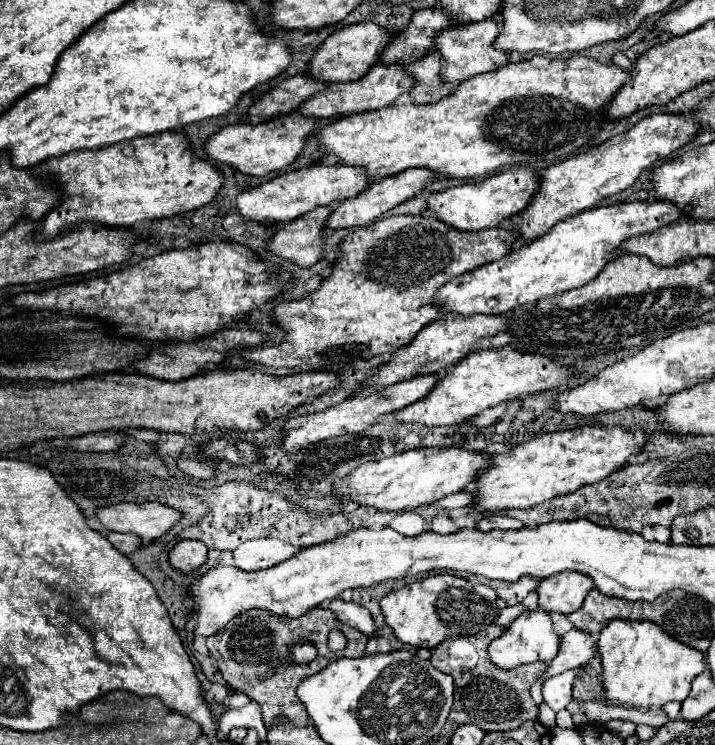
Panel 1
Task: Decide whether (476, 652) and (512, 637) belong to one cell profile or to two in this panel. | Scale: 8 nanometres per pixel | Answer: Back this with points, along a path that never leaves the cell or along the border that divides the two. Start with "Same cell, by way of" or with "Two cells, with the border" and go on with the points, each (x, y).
Two cells, with the border (503, 628), (502, 635), (496, 637), (487, 646), (487, 656), (494, 665), (497, 665), (504, 671), (509, 671), (528, 663), (546, 662), (547, 664)

